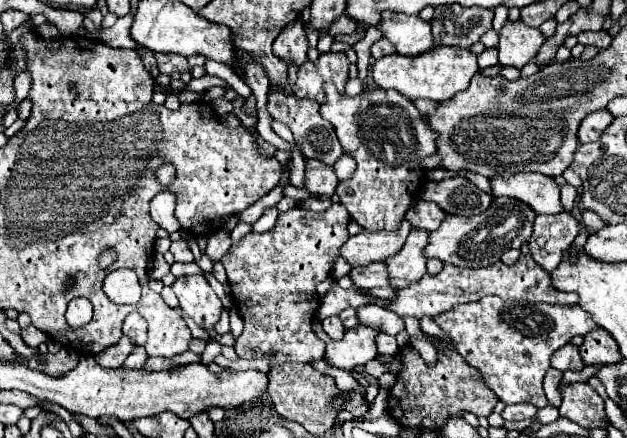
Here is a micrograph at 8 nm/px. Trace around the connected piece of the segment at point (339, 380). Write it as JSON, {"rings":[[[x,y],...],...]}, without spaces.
{"rings":[[[319,360],[319,362],[315,362],[313,366],[315,366],[319,372],[332,376],[335,379],[339,390],[347,391],[355,389],[359,390],[359,392],[363,392],[363,394],[366,393],[366,388],[359,384],[348,372],[327,366],[327,364],[325,364],[325,360]]]}

